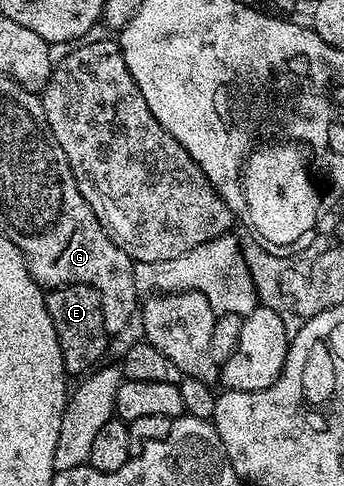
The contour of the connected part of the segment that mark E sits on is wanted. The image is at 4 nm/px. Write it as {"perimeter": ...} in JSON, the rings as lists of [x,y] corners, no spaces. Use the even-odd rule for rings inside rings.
{"perimeter":[[[85,284],[63,285],[60,288],[50,289],[45,299],[49,318],[53,322],[53,330],[57,330],[57,342],[61,346],[63,367],[71,374],[90,373],[103,360],[101,358],[106,354],[107,342],[109,342],[98,290]]]}

